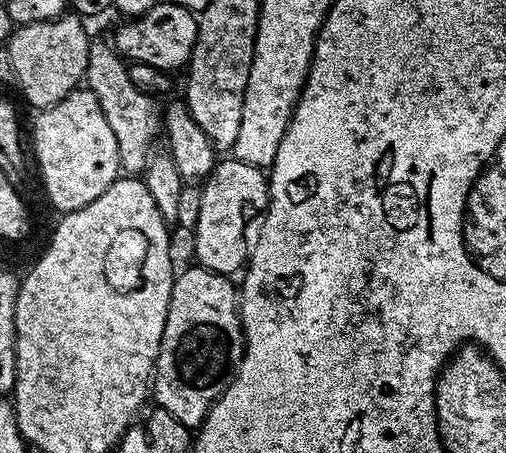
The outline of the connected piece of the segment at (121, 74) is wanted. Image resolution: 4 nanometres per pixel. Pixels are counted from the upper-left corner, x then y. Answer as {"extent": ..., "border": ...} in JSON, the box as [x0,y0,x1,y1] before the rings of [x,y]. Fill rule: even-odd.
{"extent":[85,37,159,177],"border":[[[97,37],[91,39],[85,87],[97,97],[97,105],[101,105],[101,113],[105,113],[105,121],[109,121],[109,129],[113,129],[113,137],[117,137],[117,153],[120,168],[128,176],[135,177],[146,172],[147,161],[152,154],[151,142],[155,139],[155,130],[159,127],[159,107],[156,100],[147,95],[133,81],[129,81],[127,63],[110,42]]]}

